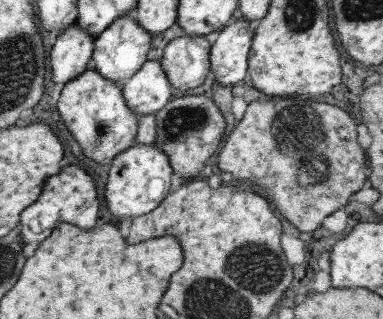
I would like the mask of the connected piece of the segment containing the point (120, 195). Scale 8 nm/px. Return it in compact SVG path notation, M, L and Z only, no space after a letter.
M154 143L136 144L116 154L110 162L107 179L100 184L101 200L113 218L137 218L153 210L168 195L171 167L167 155Z

